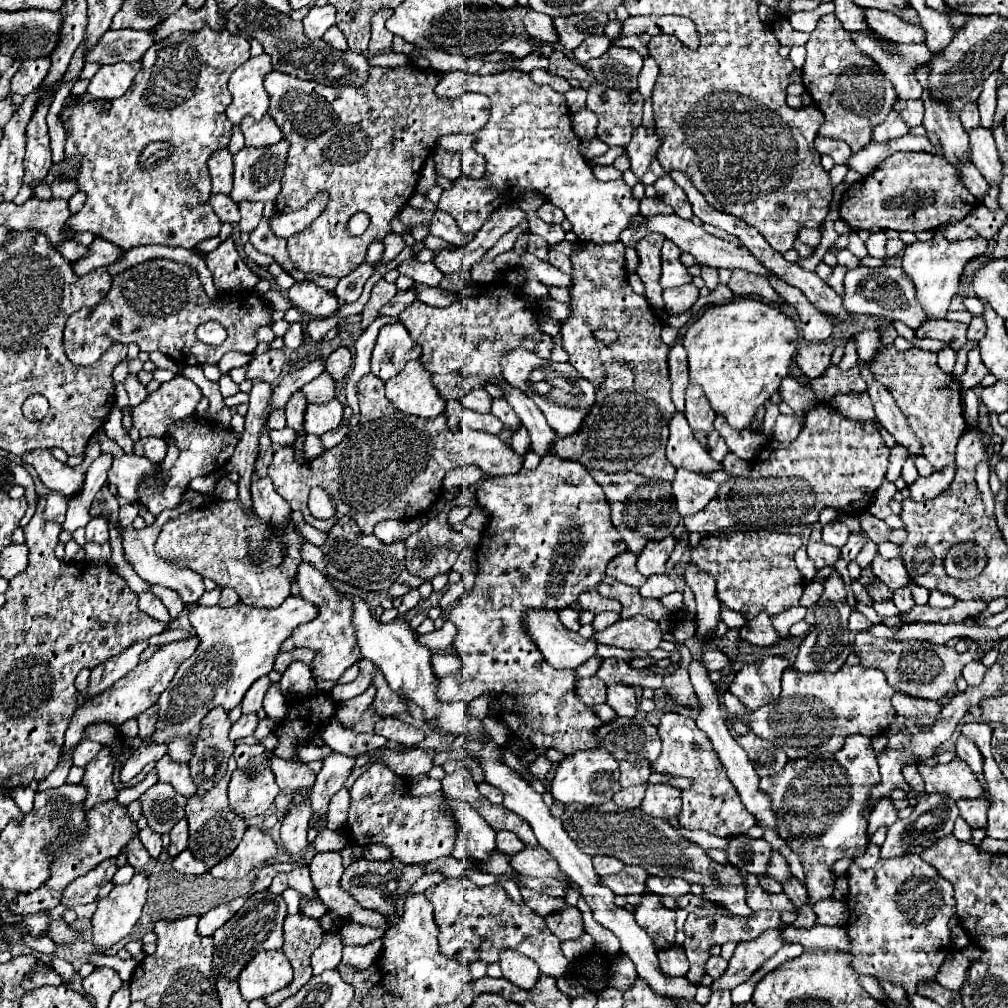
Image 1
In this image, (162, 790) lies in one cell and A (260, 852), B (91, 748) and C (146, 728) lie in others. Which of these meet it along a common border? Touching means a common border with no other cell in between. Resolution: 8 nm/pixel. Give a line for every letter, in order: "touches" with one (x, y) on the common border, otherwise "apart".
A: apart
B: apart
C: apart

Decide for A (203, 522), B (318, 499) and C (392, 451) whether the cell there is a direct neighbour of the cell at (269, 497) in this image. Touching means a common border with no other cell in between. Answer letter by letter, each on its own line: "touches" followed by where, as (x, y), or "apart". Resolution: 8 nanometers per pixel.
A: touches (268, 523)
B: apart
C: touches (279, 493)

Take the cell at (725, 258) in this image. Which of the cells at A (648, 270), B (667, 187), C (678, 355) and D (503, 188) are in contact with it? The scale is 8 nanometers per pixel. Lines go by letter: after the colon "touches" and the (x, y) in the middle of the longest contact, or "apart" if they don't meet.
A: touches (650, 234)
B: touches (681, 217)
C: apart
D: touches (621, 232)

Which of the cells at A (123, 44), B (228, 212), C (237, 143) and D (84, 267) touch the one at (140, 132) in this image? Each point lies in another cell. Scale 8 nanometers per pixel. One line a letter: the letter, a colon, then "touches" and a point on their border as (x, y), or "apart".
A: touches (147, 50)
B: touches (214, 209)
C: touches (231, 135)
D: touches (110, 241)

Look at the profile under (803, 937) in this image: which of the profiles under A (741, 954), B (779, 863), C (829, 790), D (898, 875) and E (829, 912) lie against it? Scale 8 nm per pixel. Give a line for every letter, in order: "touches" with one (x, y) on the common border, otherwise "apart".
A: touches (782, 935)
B: apart
C: touches (803, 925)
D: touches (849, 938)
E: touches (826, 925)

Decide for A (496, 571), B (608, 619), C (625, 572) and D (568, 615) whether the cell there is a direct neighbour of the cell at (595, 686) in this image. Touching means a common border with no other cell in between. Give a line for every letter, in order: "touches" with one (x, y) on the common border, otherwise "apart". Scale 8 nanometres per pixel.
A: touches (579, 696)
B: apart
C: apart
D: apart

